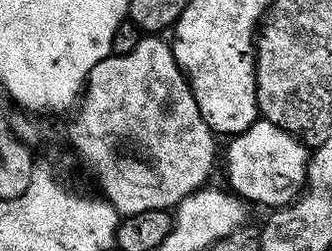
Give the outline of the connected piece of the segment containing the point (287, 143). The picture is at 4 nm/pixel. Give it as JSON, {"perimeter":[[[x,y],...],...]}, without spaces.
{"perimeter":[[[258,118],[242,134],[227,141],[228,149],[222,152],[222,168],[228,175],[227,187],[245,202],[265,204],[275,210],[291,204],[300,195],[301,185],[308,179],[309,149],[289,132],[283,132],[266,119]]]}

